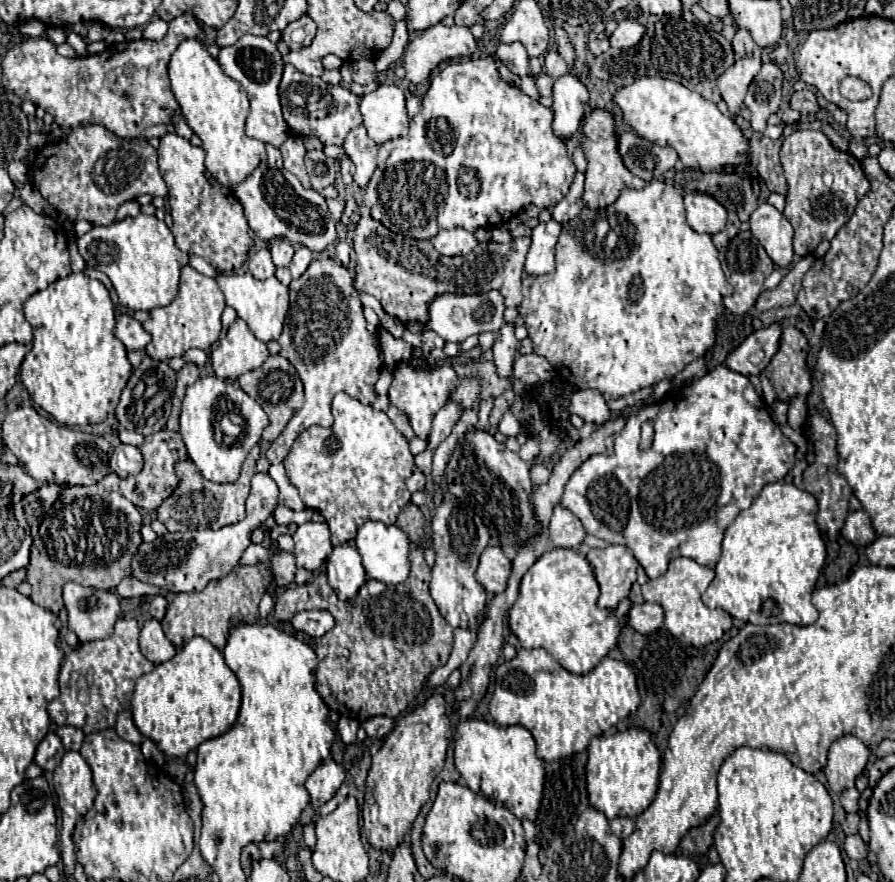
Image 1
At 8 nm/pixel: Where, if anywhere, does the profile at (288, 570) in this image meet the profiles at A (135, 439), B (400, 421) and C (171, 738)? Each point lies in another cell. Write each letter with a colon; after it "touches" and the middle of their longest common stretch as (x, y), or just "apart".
A: apart
B: apart
C: apart

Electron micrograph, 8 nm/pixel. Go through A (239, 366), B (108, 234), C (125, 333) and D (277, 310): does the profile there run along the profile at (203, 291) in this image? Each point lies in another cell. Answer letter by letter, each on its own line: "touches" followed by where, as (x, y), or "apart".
A: touches (217, 340)
B: touches (177, 292)
C: touches (149, 333)
D: touches (220, 290)

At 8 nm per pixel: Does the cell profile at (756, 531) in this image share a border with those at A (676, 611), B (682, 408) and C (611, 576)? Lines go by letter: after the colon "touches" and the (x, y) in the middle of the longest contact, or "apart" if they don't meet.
A: touches (715, 607)
B: touches (760, 491)
C: apart

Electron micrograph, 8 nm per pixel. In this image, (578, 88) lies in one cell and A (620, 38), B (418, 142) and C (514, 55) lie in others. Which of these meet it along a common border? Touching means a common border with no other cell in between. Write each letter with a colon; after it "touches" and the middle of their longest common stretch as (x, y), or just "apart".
A: apart
B: touches (552, 127)
C: apart

